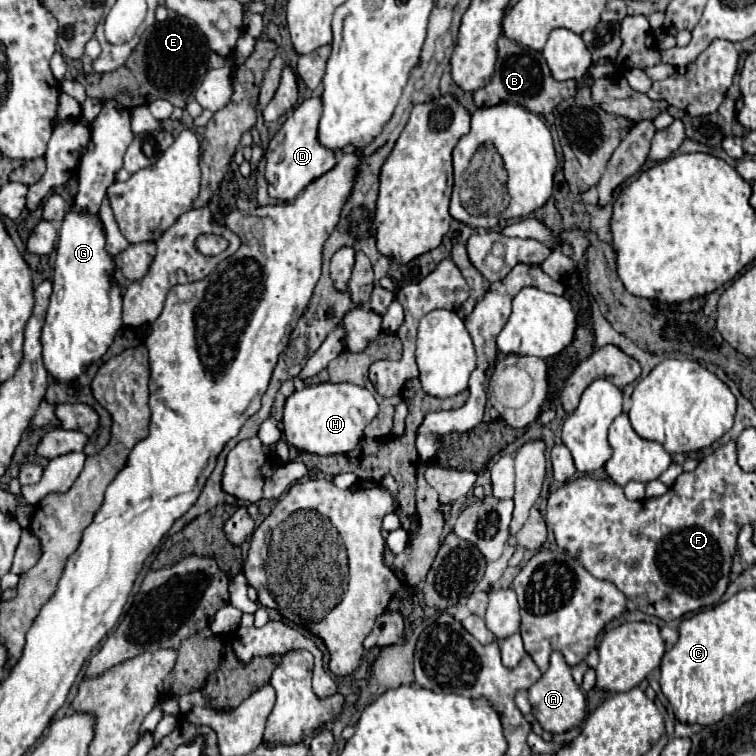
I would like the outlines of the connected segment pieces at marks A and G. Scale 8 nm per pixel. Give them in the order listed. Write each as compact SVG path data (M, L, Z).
M554 650L550 656L550 668L540 676L540 680L528 690L528 700L532 704L532 712L542 724L544 730L552 734L560 734L568 728L580 726L586 716L586 698L582 688L572 678L572 668L566 664L562 652Z
M66 214L56 248L54 292L42 328L44 368L62 384L74 382L94 360L100 360L122 326L122 294L112 278L114 262L104 244L102 222L96 216Z

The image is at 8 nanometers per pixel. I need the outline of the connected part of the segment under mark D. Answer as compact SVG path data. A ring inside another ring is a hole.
M320 98L304 100L298 108L294 108L292 116L284 122L284 126L282 126L284 140L280 144L272 142L272 146L266 150L266 158L270 158L268 164L274 170L272 174L266 176L268 194L274 200L294 202L306 190L308 184L312 184L316 178L320 178L322 174L326 174L328 170L332 170L336 166L334 152L324 148L318 142L318 120L320 120L320 114L322 114ZM276 160L280 160L278 168L276 168Z

